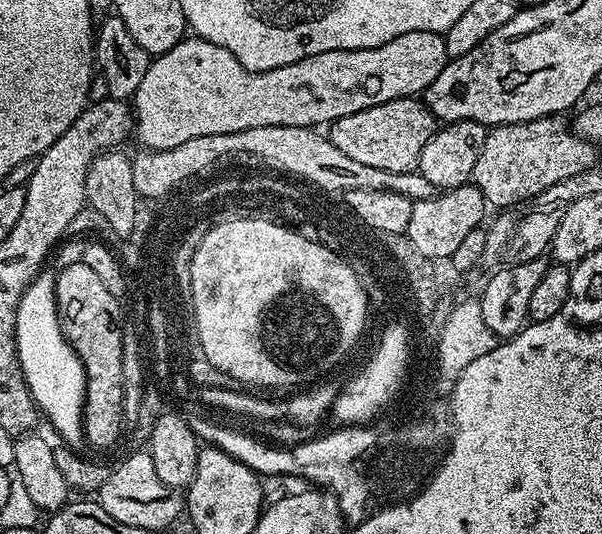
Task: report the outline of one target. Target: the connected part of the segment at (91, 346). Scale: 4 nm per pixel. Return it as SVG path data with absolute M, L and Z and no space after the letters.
M74 260L70 266L56 271L57 281L57 315L60 326L70 347L76 352L82 362L83 372L86 374L85 406L82 408L82 428L84 441L97 450L109 450L121 438L121 430L125 426L125 413L123 412L123 336L119 334L119 318L123 313L122 303L107 287L99 281L98 274L87 264Z

